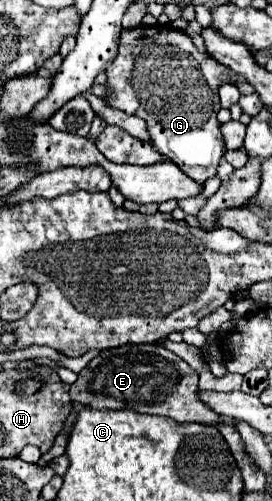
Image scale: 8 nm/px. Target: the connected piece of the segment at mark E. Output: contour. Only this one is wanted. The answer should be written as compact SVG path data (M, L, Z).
M123 345L115 349L101 351L85 369L79 371L77 381L71 385L71 401L79 405L87 405L93 409L133 409L137 413L145 415L161 415L175 419L179 423L191 421L191 423L205 423L205 425L217 425L219 415L213 413L207 405L203 405L197 397L197 381L199 375L175 353L167 351L159 345Z

